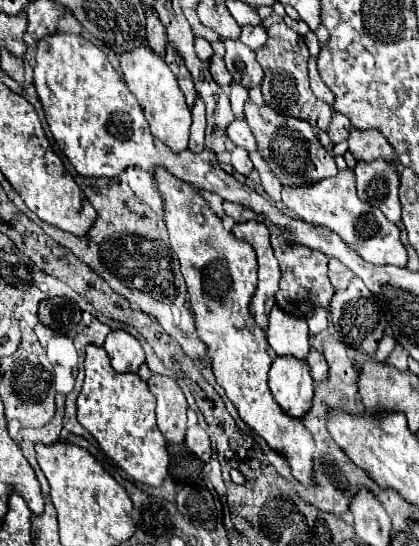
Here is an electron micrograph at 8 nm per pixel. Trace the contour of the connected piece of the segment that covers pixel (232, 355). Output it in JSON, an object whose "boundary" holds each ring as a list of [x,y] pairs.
{"boundary":[[[164,167],[154,169],[154,179],[158,181],[158,191],[164,201],[164,225],[168,231],[168,241],[172,251],[178,255],[180,269],[188,285],[188,299],[194,311],[196,331],[208,345],[212,371],[218,385],[224,387],[226,397],[236,405],[238,415],[256,431],[256,435],[266,439],[272,449],[280,451],[288,459],[292,475],[300,481],[300,485],[314,487],[314,439],[300,419],[286,415],[274,401],[268,389],[268,371],[272,359],[268,355],[266,333],[258,327],[248,311],[258,267],[252,245],[236,239],[232,231],[224,229],[220,217],[210,209],[196,187],[180,181]]]}

